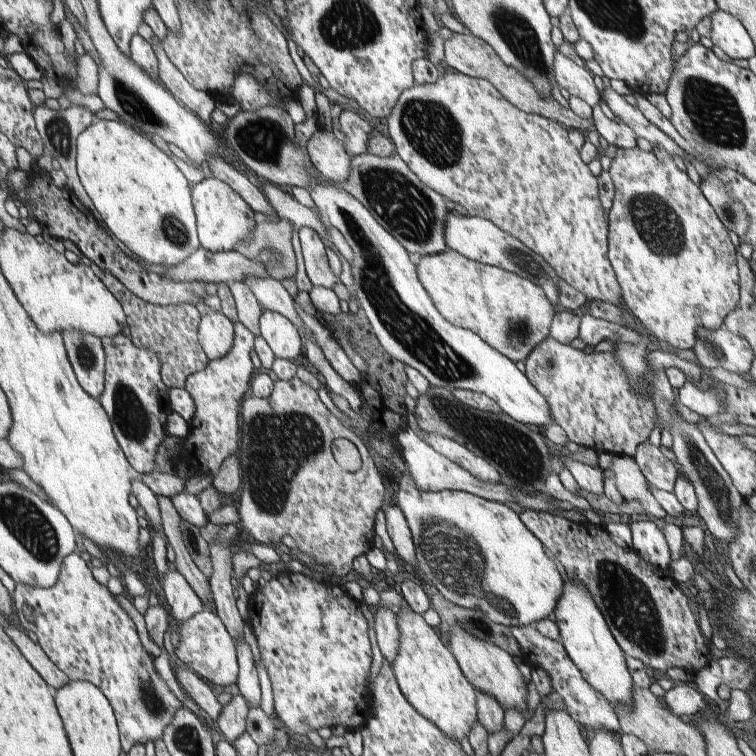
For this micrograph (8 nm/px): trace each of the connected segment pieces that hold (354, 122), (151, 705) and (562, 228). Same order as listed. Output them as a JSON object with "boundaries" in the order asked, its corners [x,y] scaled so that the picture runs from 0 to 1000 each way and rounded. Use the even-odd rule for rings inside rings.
{"boundaries":[[[[460,143],[452,144],[448,157],[452,175],[458,179],[458,188],[454,188],[454,192],[462,206],[470,208],[485,201],[487,180],[492,175],[492,167],[476,151]]],[[[103,730],[90,734],[83,743],[83,754],[71,775],[62,779],[22,772],[17,784],[17,807],[34,836],[45,836],[58,862],[83,885],[95,901],[116,901],[140,918],[152,947],[156,950],[157,968],[161,971],[163,997],[169,999],[181,984],[192,985],[196,979],[212,978],[241,930],[212,899],[204,886],[204,873],[188,857],[185,844],[180,839],[177,823],[159,804],[151,788],[132,775],[116,746],[106,738]],[[38,799],[48,807],[48,820],[38,823],[29,811],[29,802]]],[[[585,90],[583,102],[571,111],[548,112],[529,126],[528,135],[521,146],[507,161],[509,176],[521,189],[522,198],[529,209],[540,218],[540,222],[577,257],[586,259],[598,272],[604,274],[612,282],[626,287],[638,287],[653,294],[667,307],[683,313],[688,320],[697,324],[704,333],[718,339],[725,349],[729,349],[741,369],[746,369],[754,378],[767,384],[775,392],[778,399],[794,397],[807,399],[816,406],[824,402],[823,378],[813,364],[812,351],[807,343],[807,313],[804,312],[804,284],[799,280],[794,262],[791,262],[791,238],[780,228],[780,222],[770,214],[765,198],[751,185],[751,173],[747,167],[741,167],[739,160],[725,157],[714,152],[693,148],[671,131],[643,104],[631,104],[601,91]]]]}

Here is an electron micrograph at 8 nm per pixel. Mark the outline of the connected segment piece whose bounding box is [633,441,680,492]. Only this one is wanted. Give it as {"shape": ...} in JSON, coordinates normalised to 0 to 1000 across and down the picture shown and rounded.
{"shape":[[[854,583],[845,587],[837,604],[856,638],[865,640],[873,648],[892,651],[899,624],[894,614],[878,603],[872,590]]]}

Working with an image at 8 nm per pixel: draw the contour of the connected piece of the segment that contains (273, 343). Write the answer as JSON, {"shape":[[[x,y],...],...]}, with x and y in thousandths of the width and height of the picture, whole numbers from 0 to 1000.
{"shape":[[[365,411],[347,414],[343,435],[349,450],[357,456],[365,475],[392,478],[397,466],[397,442],[392,430],[381,419]]]}

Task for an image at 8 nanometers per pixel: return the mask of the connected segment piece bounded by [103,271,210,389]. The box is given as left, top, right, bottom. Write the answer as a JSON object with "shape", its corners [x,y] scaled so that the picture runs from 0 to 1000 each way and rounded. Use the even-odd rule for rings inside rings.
{"shape":[[[136,358],[139,365],[136,374],[142,377],[163,403],[168,414],[168,429],[172,434],[173,448],[187,462],[198,462],[213,479],[213,495],[221,512],[243,515],[246,503],[254,495],[270,489],[278,479],[263,451],[262,438],[266,417],[262,409],[253,402],[242,403],[202,403],[184,392],[173,382],[167,381],[164,374]]]}

